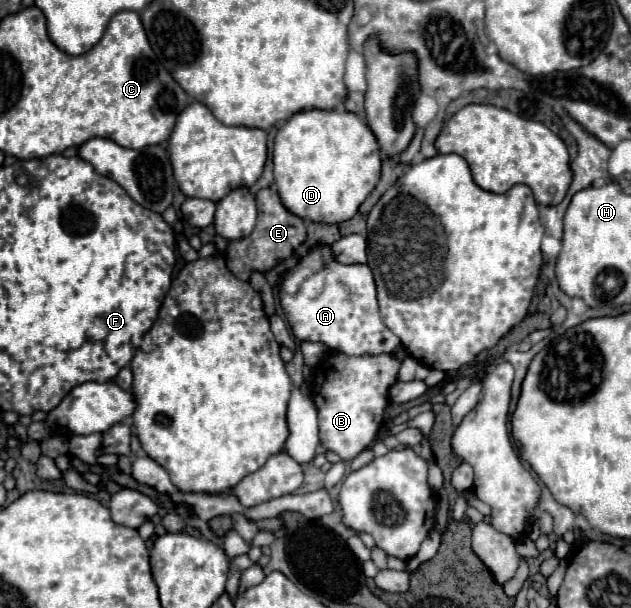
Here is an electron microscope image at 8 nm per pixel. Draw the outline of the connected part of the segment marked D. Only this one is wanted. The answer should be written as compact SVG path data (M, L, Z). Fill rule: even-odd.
M310 109L292 115L276 133L274 139L274 181L278 187L278 195L294 215L302 219L310 219L316 223L342 223L356 215L358 207L364 199L374 191L380 179L380 147L370 127L358 119L354 113L334 109Z

